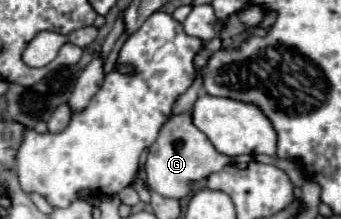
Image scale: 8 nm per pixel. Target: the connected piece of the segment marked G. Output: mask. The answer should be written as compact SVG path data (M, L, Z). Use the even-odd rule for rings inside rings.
M182 112L182 114L172 114L160 128L158 138L154 140L154 144L148 148L148 158L146 158L146 184L166 196L166 198L184 198L190 194L190 184L208 178L210 174L214 174L216 170L222 170L226 164L230 164L230 158L220 154L212 142L208 140L208 136L204 132L200 132L194 124L192 124L192 114L190 112Z

